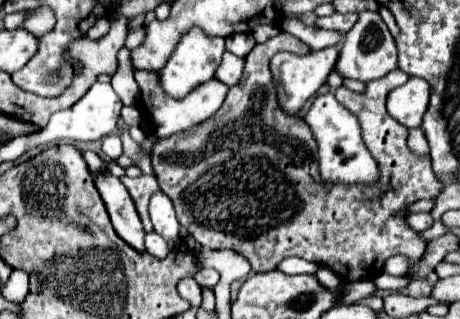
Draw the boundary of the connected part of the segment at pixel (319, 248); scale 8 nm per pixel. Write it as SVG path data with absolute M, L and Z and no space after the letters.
M277 34L263 44L257 44L251 54L245 56L245 70L235 84L223 106L215 116L195 126L195 132L181 132L169 138L159 138L153 146L151 162L161 190L171 198L179 224L205 248L223 250L231 248L243 254L255 272L277 268L287 256L301 256L317 264L333 268L343 280L375 278L387 258L401 254L409 260L407 274L415 280L415 266L425 252L423 238L411 230L405 222L405 208L421 198L437 198L443 184L435 178L429 156L417 156L407 146L407 128L387 114L387 94L407 82L407 74L393 70L381 80L367 84L365 94L351 92L342 85L335 97L347 110L351 110L361 126L361 138L379 166L379 182L375 186L335 186L319 178L317 142L301 116L287 116L279 110L275 84L271 80L269 60L273 54L287 50L295 54L307 54L309 46L291 34Z

